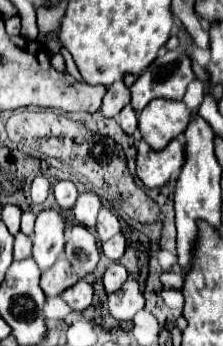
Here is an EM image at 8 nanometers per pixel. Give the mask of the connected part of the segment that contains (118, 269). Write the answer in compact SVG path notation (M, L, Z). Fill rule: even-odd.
M111 263L103 275L103 287L107 293L117 291L127 281L127 269L121 263Z

